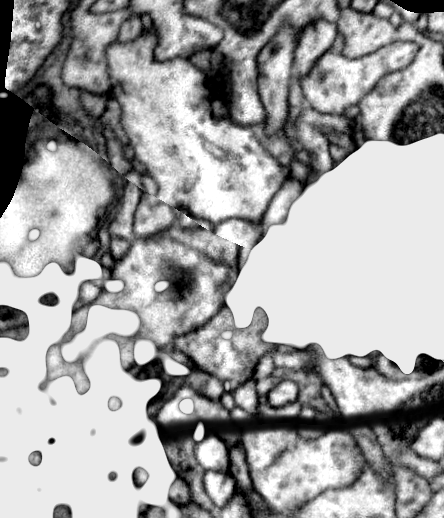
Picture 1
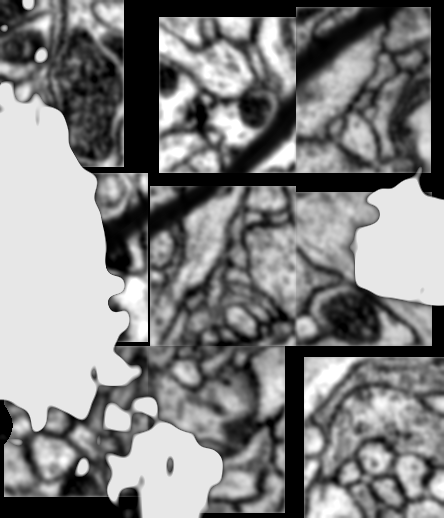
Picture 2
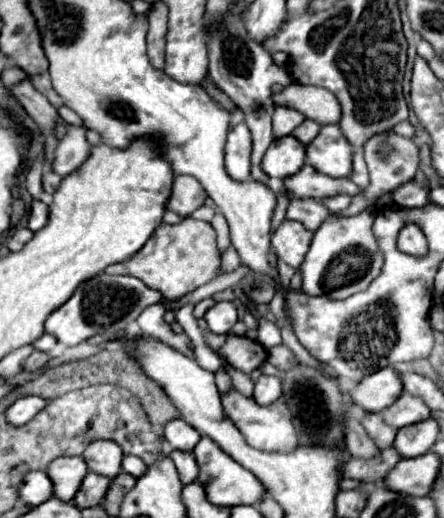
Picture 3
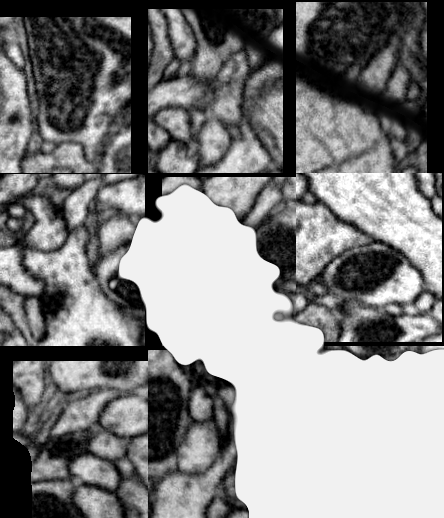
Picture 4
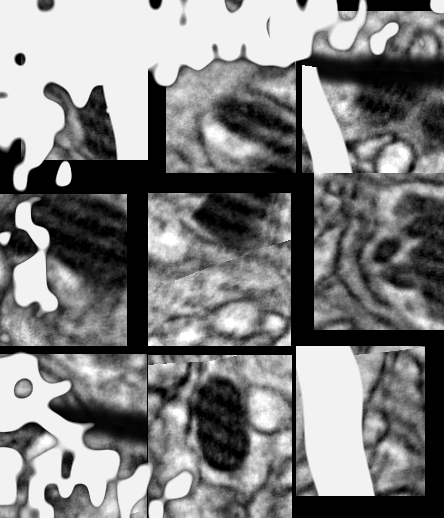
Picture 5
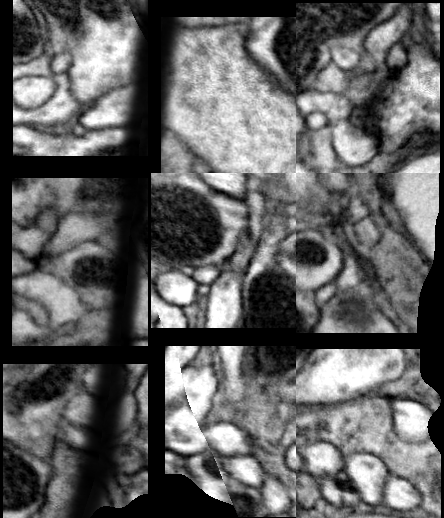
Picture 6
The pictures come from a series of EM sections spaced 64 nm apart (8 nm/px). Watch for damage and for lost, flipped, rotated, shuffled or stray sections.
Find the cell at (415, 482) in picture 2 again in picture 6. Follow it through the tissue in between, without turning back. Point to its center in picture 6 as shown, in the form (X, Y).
(366, 471)

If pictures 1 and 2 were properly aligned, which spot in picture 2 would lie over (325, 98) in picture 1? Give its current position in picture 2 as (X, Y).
(225, 89)

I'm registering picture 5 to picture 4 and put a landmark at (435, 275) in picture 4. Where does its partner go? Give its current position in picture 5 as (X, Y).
(185, 133)

